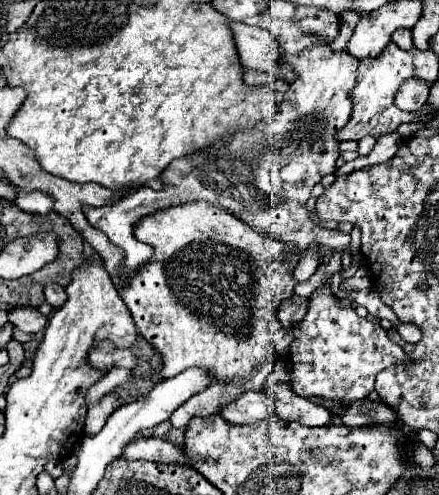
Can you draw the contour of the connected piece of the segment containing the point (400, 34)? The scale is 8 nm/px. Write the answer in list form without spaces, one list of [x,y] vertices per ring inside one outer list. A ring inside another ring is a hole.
[[[398,28],[394,34],[392,34],[392,42],[396,42],[400,48],[410,48],[412,46],[412,38],[410,38],[410,30],[406,28]]]

